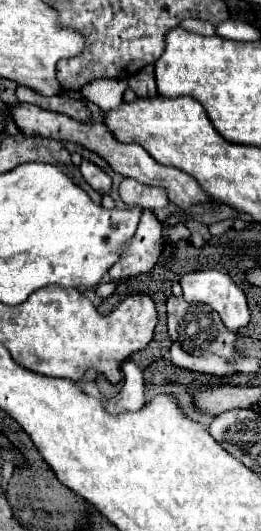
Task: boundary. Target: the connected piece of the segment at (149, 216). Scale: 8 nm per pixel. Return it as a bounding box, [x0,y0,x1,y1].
[109,210,161,280]

